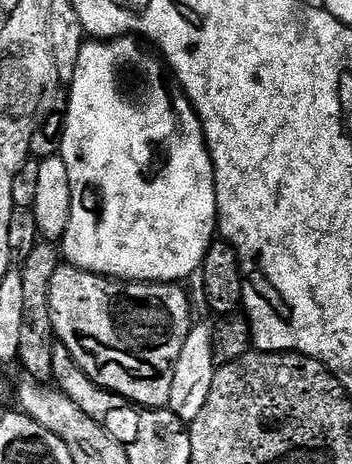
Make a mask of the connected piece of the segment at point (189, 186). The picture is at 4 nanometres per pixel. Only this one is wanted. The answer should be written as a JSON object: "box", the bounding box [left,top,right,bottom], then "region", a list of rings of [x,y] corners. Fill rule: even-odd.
{"box":[58,34,218,284],"region":[[[125,34],[117,36],[115,40],[89,39],[78,54],[78,66],[74,70],[74,78],[66,88],[68,113],[64,116],[64,137],[61,138],[58,148],[58,155],[66,162],[66,174],[70,176],[69,222],[62,239],[62,256],[71,267],[96,272],[100,276],[110,276],[114,280],[175,284],[184,282],[187,276],[195,277],[199,273],[200,264],[204,261],[208,248],[214,243],[214,237],[218,232],[216,183],[212,159],[208,153],[208,146],[204,143],[204,131],[200,129],[200,119],[197,118],[196,111],[189,104],[187,96],[176,94],[176,97],[172,97],[172,92],[164,81],[165,65],[151,51],[144,52],[143,47],[145,48],[145,45],[139,39]]]}

